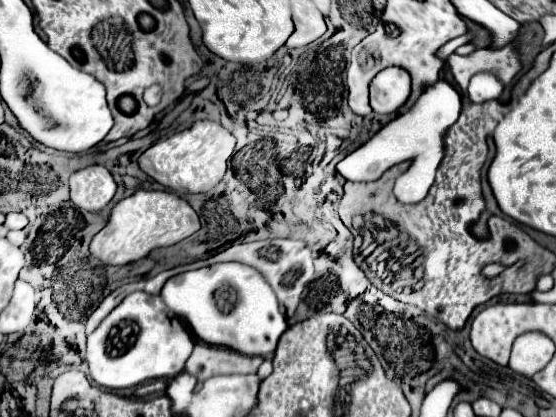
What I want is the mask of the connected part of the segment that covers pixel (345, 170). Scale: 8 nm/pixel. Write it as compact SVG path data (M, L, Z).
M444 80L428 88L418 102L402 116L396 116L380 132L376 132L366 144L348 154L338 162L336 172L350 182L370 182L378 180L394 164L410 160L408 172L398 176L394 184L394 196L404 204L416 204L426 198L430 186L434 184L436 170L445 155L444 134L456 122L461 112L460 94Z

